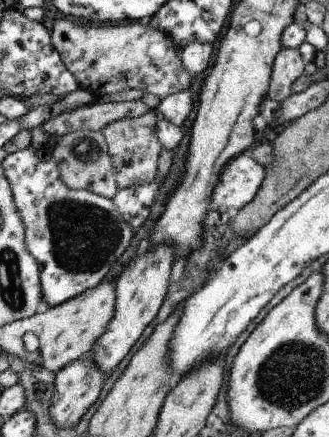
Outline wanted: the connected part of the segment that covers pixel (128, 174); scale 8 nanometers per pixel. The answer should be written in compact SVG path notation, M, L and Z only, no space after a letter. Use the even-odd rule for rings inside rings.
M148 110L137 118L124 118L104 126L100 133L106 144L118 190L152 183L157 176L157 161L162 149L154 133L157 113Z

